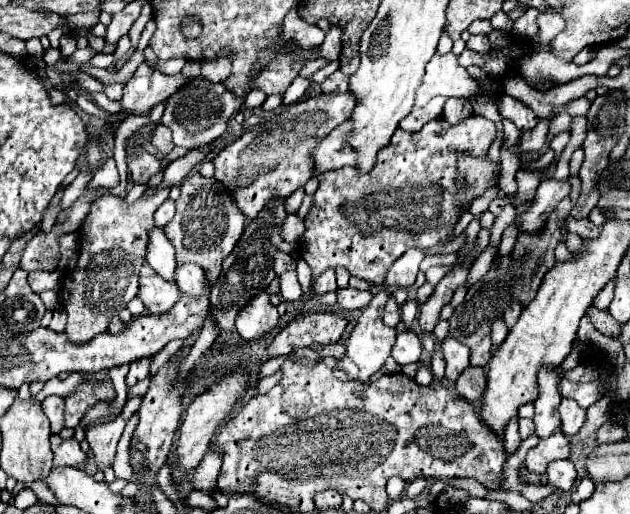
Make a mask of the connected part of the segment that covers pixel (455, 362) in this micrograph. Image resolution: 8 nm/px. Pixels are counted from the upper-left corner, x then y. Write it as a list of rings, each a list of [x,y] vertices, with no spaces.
[[[451,336],[443,342],[443,354],[445,354],[445,362],[447,362],[447,368],[445,368],[445,378],[455,382],[461,372],[469,366],[469,348],[457,340],[453,340]]]

